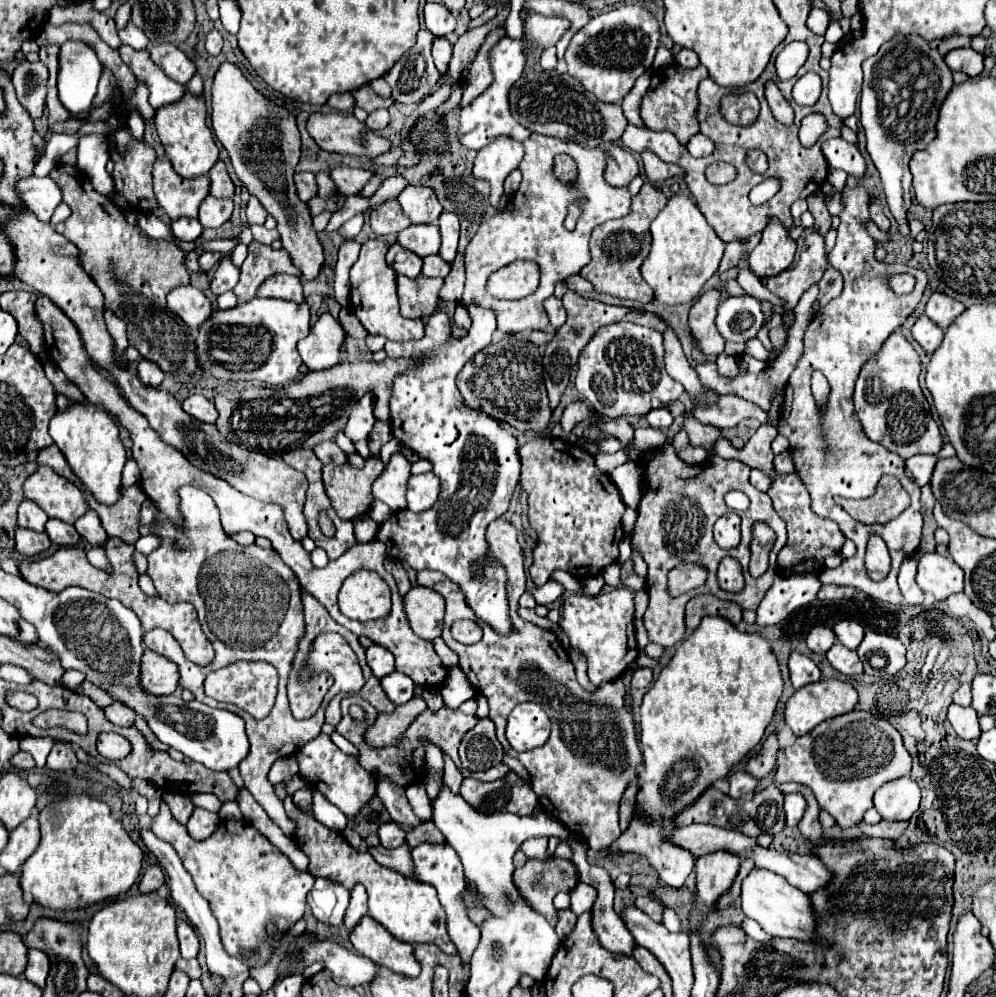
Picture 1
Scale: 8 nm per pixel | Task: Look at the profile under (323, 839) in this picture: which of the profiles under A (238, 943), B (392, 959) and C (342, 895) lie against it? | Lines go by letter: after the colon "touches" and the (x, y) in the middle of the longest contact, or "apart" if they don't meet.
A: touches (311, 872)
B: touches (389, 931)
C: touches (334, 881)

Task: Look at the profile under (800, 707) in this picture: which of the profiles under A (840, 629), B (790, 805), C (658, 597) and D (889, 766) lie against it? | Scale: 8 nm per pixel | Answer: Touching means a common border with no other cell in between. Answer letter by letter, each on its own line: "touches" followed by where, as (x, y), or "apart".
A: apart
B: apart
C: apart
D: touches (824, 721)

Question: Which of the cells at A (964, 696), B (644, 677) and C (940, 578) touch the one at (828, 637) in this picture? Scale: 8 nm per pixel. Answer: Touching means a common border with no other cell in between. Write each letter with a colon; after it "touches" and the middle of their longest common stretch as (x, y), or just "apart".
A: apart
B: apart
C: apart

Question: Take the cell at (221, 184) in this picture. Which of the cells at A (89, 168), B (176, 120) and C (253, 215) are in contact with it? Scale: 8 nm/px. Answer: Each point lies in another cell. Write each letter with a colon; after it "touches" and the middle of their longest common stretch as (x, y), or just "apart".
A: apart
B: touches (213, 166)
C: apart

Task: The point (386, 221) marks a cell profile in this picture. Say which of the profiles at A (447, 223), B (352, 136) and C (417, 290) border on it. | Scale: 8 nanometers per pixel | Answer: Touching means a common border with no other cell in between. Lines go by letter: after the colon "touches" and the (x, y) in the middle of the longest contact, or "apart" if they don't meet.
A: apart
B: apart
C: apart

